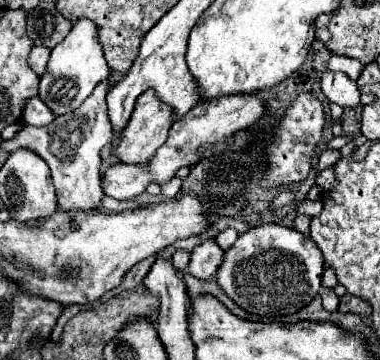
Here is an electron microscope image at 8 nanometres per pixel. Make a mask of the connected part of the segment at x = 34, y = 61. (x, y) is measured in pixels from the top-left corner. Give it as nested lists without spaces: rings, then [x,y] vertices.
[[[35,46],[31,50],[31,54],[29,54],[29,66],[33,68],[33,72],[37,76],[43,76],[45,66],[47,66],[47,60],[49,60],[49,54],[51,54],[51,50],[45,48],[45,46]]]

